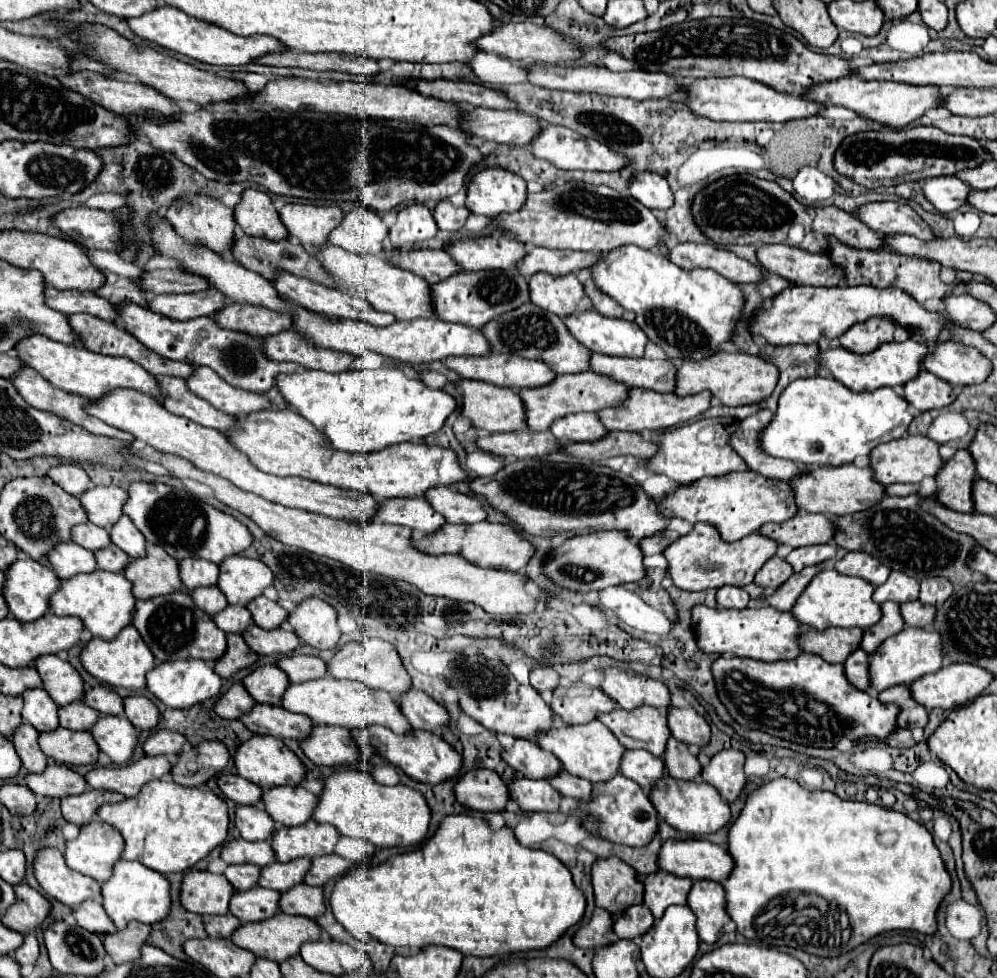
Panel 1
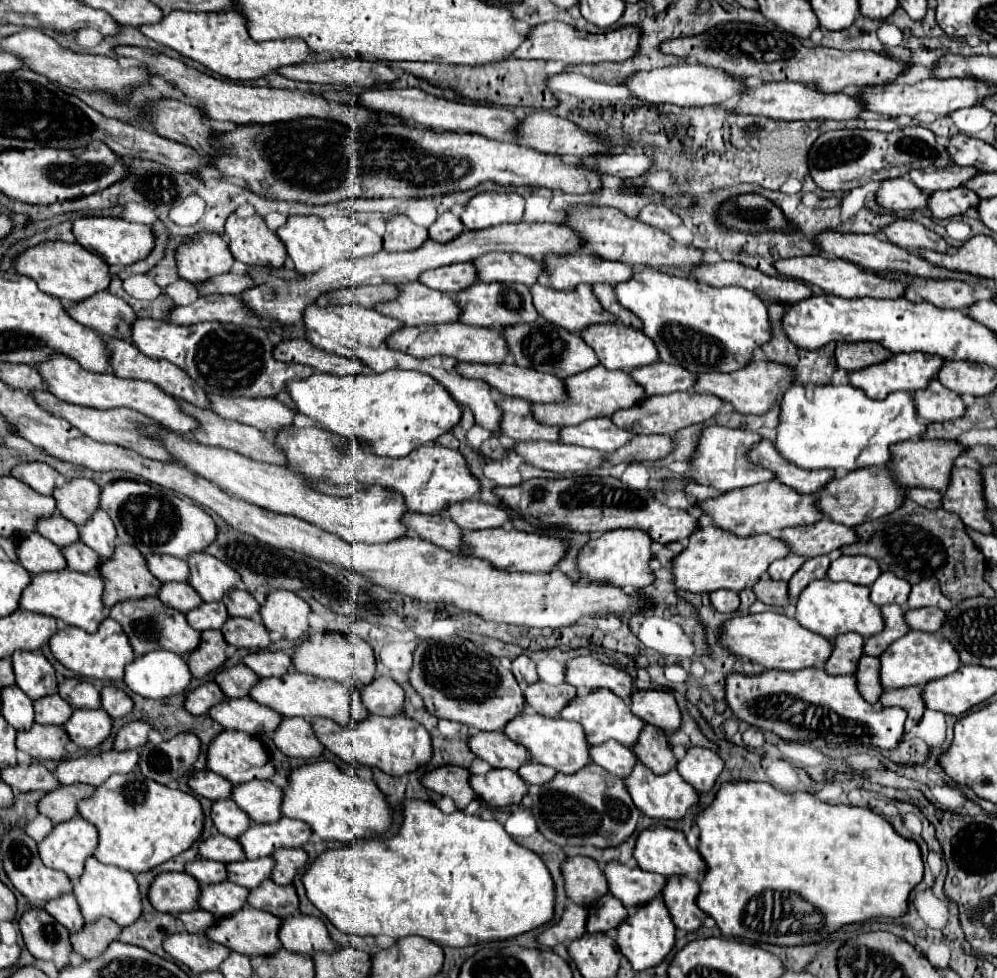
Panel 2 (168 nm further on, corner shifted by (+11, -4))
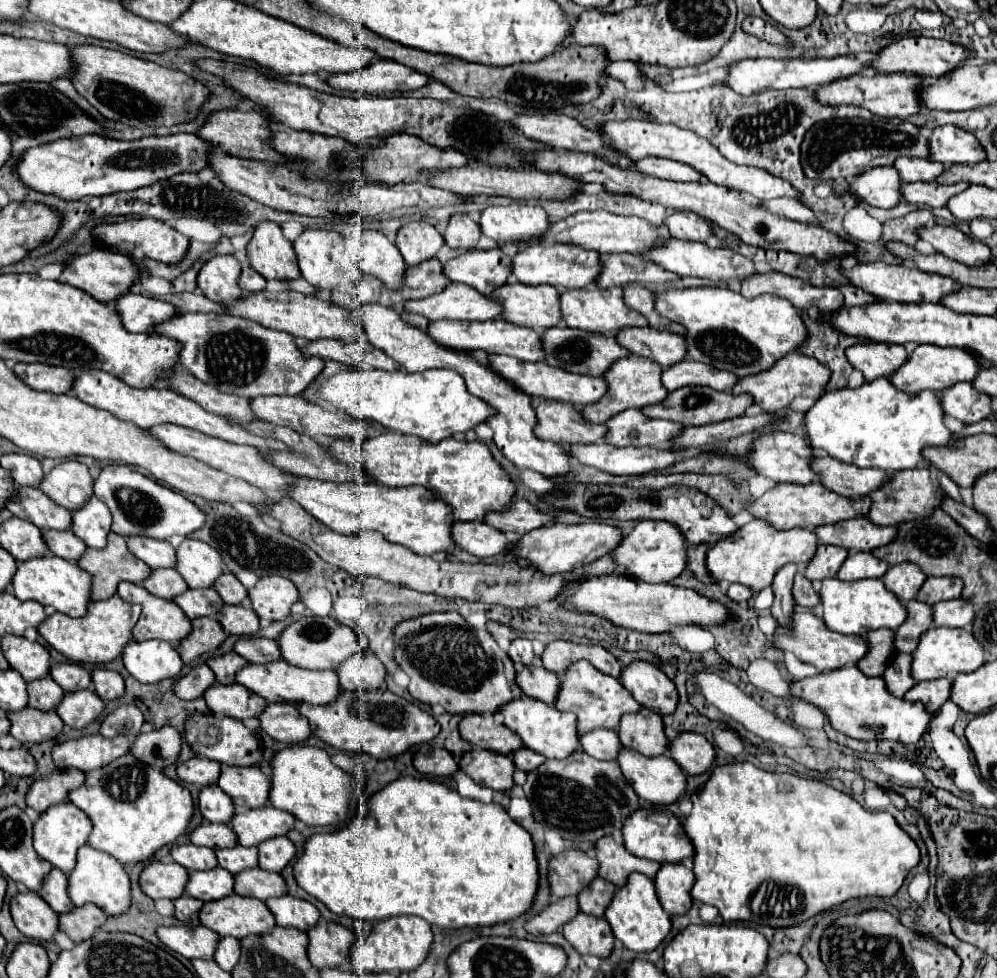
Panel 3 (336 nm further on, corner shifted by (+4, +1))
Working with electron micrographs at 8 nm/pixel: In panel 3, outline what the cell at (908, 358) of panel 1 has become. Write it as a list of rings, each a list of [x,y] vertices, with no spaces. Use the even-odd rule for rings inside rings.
[[[918,345],[918,349],[908,357],[906,365],[902,365],[902,369],[898,369],[896,373],[890,375],[890,381],[894,383],[896,389],[900,389],[904,393],[920,393],[924,389],[944,391],[944,389],[952,387],[954,383],[974,381],[978,371],[980,371],[980,361],[968,349],[960,349],[960,347],[944,349],[938,345]]]

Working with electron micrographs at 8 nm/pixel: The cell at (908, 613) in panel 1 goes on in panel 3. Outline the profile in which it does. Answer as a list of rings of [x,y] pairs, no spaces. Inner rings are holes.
[[[966,599],[940,601],[934,605],[936,627],[970,627],[976,617],[976,609]]]

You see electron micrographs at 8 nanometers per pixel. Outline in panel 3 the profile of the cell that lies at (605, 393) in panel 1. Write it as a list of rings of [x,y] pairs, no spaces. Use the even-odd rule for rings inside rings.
[[[630,355],[630,357],[624,357],[624,359],[616,361],[604,373],[604,379],[608,383],[608,393],[602,397],[602,401],[596,401],[592,405],[582,407],[584,417],[592,423],[606,423],[608,417],[614,417],[616,413],[622,413],[624,409],[632,409],[632,407],[640,409],[640,407],[662,403],[668,397],[668,391],[664,389],[662,381],[660,381],[660,375],[662,375],[662,367],[656,361],[650,361],[646,357]]]

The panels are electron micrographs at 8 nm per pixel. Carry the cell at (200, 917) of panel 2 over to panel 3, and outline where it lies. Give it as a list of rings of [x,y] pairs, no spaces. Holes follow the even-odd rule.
[[[180,895],[178,899],[174,899],[174,917],[178,921],[190,921],[192,917],[196,917],[196,913],[200,911],[204,903],[194,899],[194,897],[188,897],[188,895]]]

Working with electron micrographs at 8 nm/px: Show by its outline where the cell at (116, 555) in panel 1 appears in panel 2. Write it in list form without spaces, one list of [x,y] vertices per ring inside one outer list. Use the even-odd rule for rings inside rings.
[[[75,542],[71,546],[61,548],[67,564],[71,570],[75,572],[97,572],[99,566],[99,554],[95,554],[95,550],[89,550],[89,546],[85,546],[83,542]]]

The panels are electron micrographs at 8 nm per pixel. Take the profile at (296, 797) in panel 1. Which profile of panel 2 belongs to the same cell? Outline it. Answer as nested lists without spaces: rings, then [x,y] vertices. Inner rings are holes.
[[[253,780],[233,788],[231,800],[247,812],[253,822],[277,822],[281,818],[283,788],[273,782]]]

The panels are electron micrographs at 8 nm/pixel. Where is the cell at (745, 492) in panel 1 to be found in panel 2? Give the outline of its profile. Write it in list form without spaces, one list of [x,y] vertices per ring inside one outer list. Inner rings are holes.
[[[769,480],[763,484],[753,484],[725,492],[717,498],[707,498],[695,506],[703,510],[705,516],[713,520],[713,526],[731,532],[735,536],[753,536],[753,534],[777,534],[787,526],[805,526],[823,518],[823,514],[813,506],[815,498],[809,494],[797,494],[779,480]]]

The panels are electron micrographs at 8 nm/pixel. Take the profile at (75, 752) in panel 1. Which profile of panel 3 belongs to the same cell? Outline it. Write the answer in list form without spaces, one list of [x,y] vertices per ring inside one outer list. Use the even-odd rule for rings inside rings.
[[[30,705],[22,711],[8,711],[10,735],[20,743],[40,743],[46,739],[56,739],[64,727],[62,719],[54,711],[38,711]]]

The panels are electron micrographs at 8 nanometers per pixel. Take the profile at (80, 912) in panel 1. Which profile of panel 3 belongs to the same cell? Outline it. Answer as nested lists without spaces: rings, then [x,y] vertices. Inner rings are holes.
[[[52,869],[52,871],[46,875],[46,879],[44,879],[38,895],[40,895],[56,913],[68,913],[68,911],[72,911],[72,907],[74,907],[72,901],[70,901],[70,897],[68,897],[68,877],[66,877],[60,869]]]

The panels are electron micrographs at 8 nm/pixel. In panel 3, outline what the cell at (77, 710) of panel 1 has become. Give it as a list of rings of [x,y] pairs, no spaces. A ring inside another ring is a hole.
[[[50,677],[28,683],[28,705],[34,709],[50,711],[56,707],[56,703],[60,703],[62,697],[64,697],[64,691]]]

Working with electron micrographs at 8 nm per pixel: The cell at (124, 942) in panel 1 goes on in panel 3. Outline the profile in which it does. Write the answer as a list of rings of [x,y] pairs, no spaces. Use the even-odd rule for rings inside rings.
[[[96,905],[74,907],[72,913],[58,915],[60,931],[64,931],[74,943],[90,939],[106,921],[106,913]]]

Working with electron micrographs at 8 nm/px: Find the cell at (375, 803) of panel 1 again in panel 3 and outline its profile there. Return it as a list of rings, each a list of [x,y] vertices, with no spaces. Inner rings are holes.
[[[290,745],[278,751],[270,761],[270,797],[268,801],[306,825],[340,827],[348,823],[350,799],[354,793],[354,777],[338,769],[328,753],[310,745]]]

